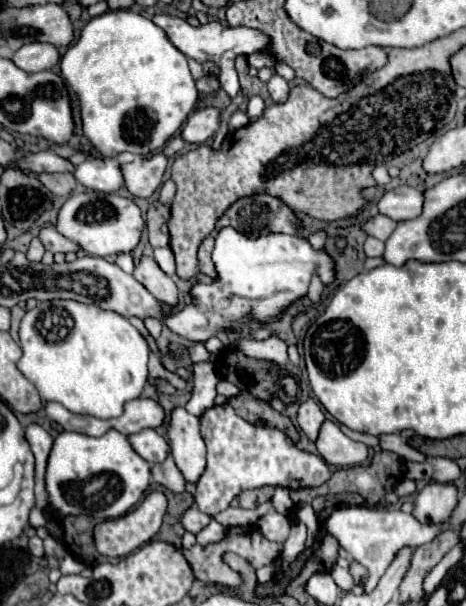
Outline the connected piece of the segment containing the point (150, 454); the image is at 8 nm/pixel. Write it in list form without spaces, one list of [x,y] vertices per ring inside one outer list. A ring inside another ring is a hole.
[[[144,429],[136,435],[130,435],[128,439],[130,439],[130,445],[134,447],[134,451],[140,457],[144,457],[148,463],[162,463],[170,453],[170,445],[154,429]]]

